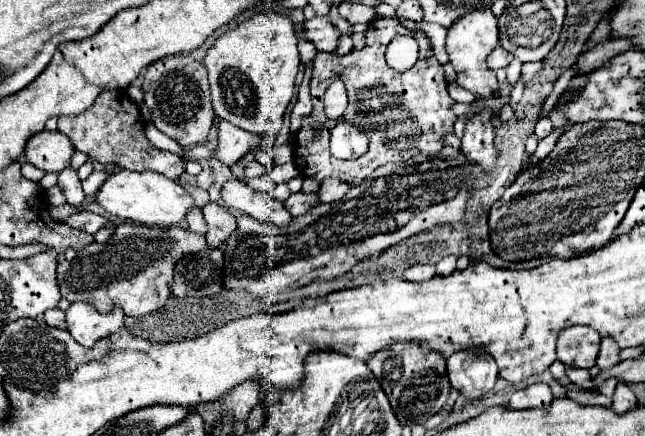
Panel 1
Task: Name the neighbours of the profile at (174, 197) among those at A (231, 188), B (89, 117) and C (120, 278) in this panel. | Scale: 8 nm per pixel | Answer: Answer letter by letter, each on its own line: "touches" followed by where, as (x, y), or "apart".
A: apart
B: touches (152, 171)
C: touches (151, 225)

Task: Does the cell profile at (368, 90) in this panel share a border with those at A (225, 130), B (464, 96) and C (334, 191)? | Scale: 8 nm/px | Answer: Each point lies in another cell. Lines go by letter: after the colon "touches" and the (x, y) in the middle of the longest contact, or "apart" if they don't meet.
A: apart
B: touches (449, 93)
C: touches (337, 179)

